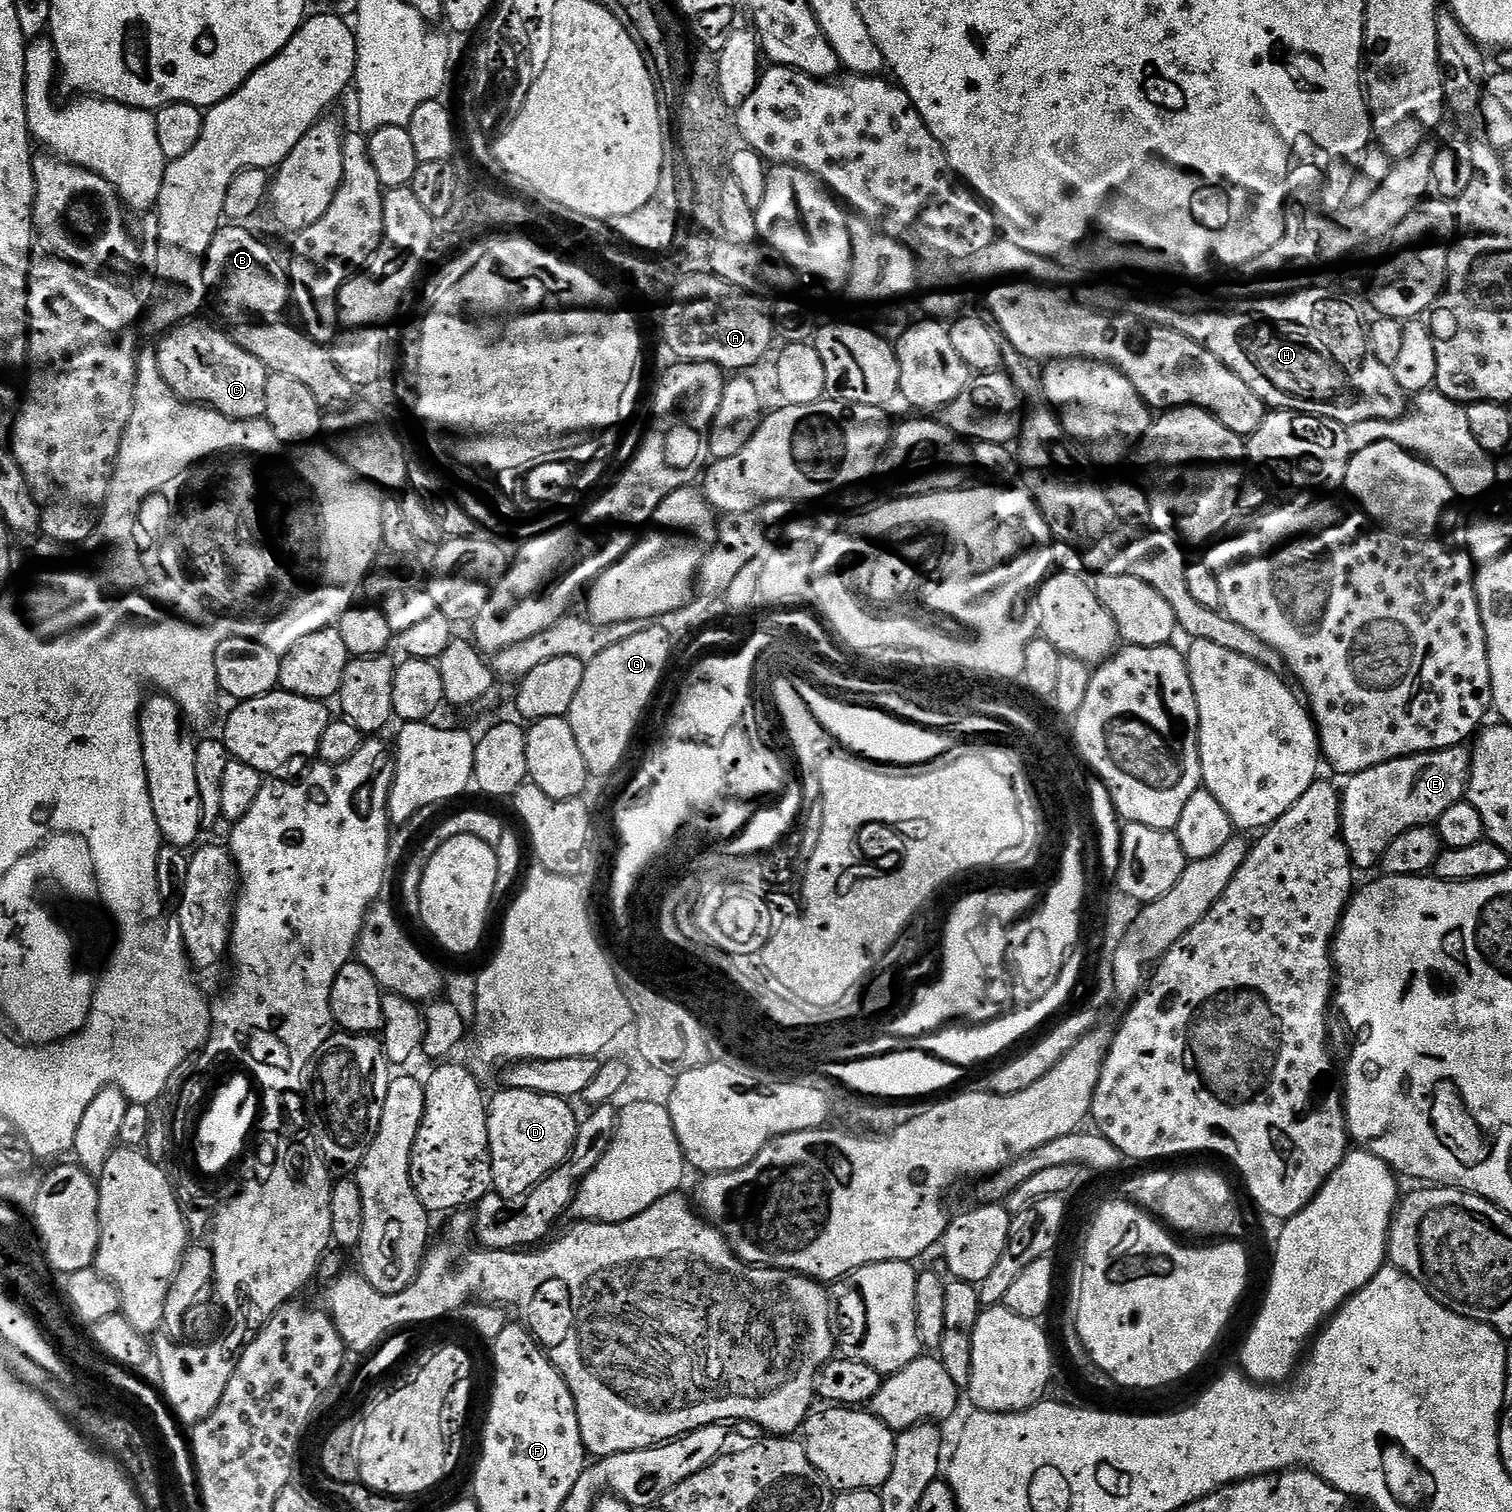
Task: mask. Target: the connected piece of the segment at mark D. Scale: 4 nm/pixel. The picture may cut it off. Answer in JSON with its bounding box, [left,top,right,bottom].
[487,1087,578,1198]

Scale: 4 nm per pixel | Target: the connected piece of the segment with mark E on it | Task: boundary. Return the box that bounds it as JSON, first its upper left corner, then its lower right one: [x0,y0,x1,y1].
[1340,746,1469,868]

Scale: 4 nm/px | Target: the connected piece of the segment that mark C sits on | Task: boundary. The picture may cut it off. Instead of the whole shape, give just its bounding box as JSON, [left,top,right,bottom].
[154,318,269,420]

